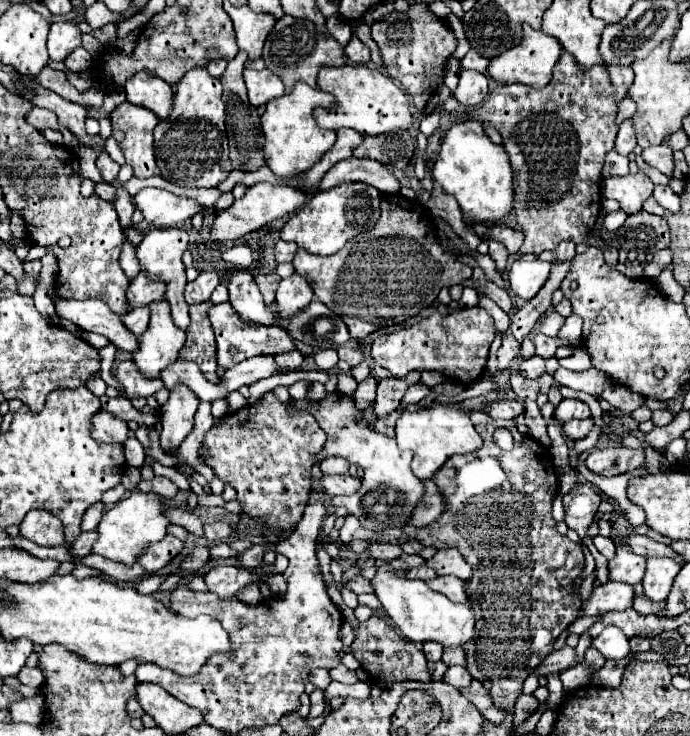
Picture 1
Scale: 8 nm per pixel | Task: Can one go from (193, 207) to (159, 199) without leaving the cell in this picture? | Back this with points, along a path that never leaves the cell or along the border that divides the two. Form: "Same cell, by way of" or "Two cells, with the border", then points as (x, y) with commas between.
Same cell, by way of (175, 212)

